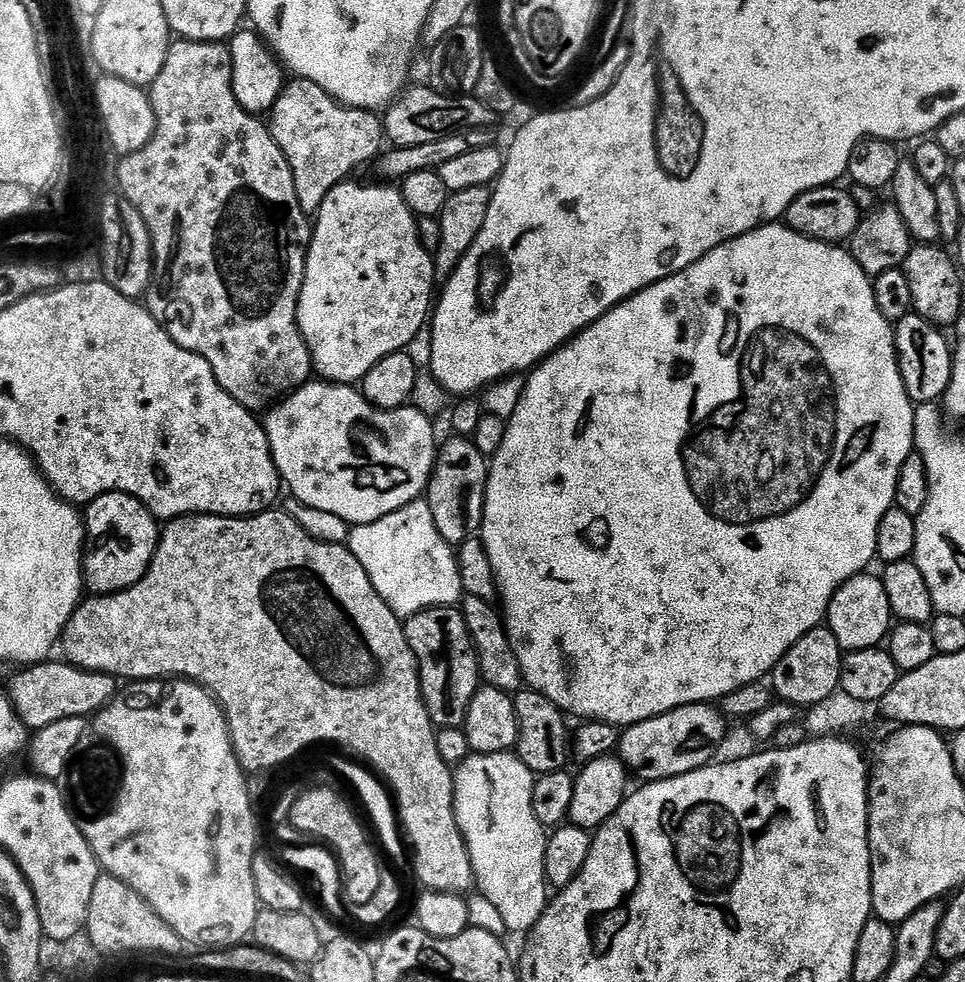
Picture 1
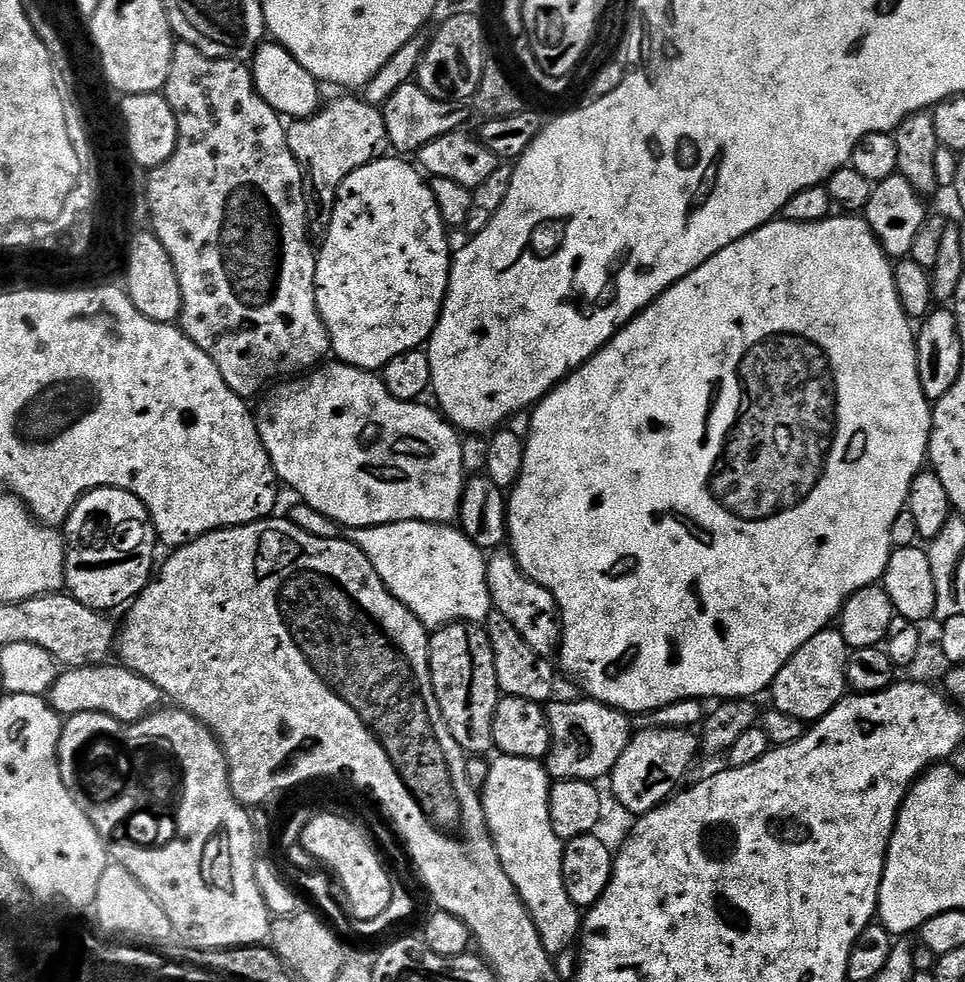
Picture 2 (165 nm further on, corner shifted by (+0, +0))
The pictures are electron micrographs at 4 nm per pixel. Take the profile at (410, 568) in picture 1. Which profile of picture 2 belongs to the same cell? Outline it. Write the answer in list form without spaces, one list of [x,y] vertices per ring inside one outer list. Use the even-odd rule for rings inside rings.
[[[403,520],[369,528],[349,528],[346,539],[370,558],[370,566],[378,570],[378,578],[382,578],[386,590],[429,630],[444,624],[484,622],[493,611],[486,586],[485,553],[459,527]]]

